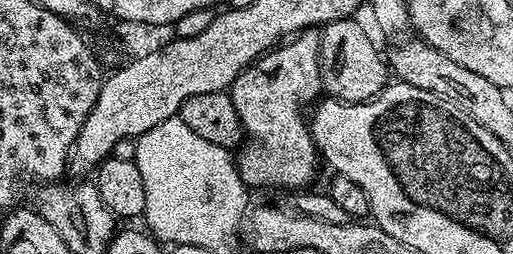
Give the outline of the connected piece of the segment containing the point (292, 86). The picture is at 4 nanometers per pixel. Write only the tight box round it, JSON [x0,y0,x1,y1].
[228,28,323,190]

